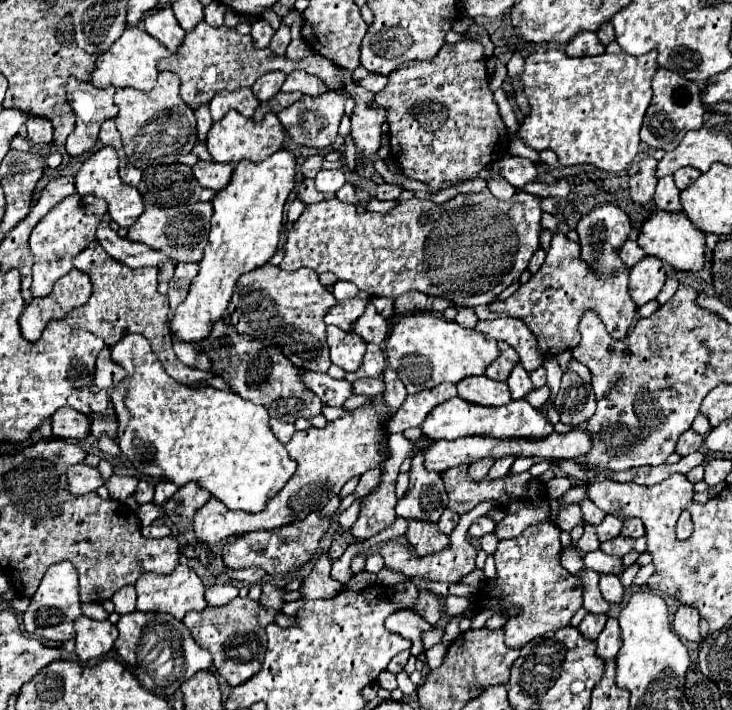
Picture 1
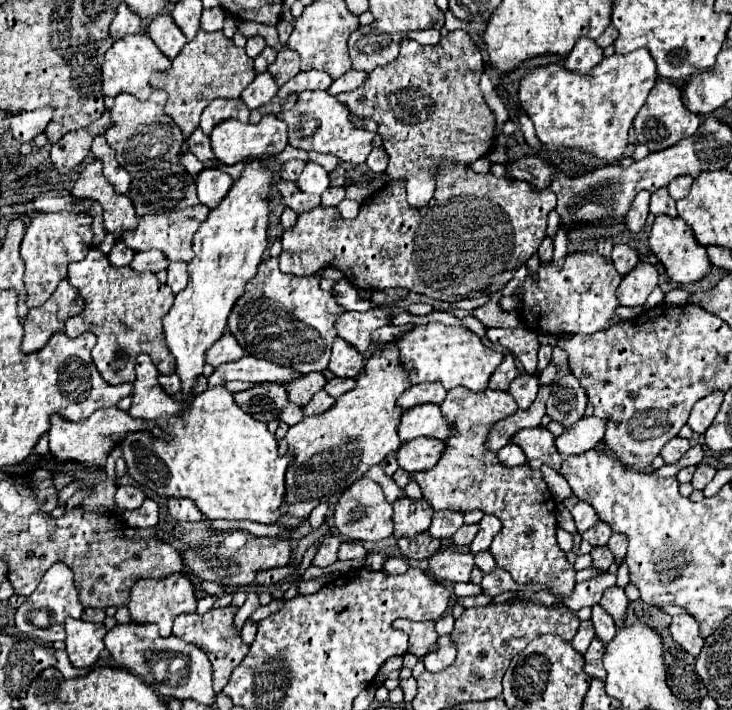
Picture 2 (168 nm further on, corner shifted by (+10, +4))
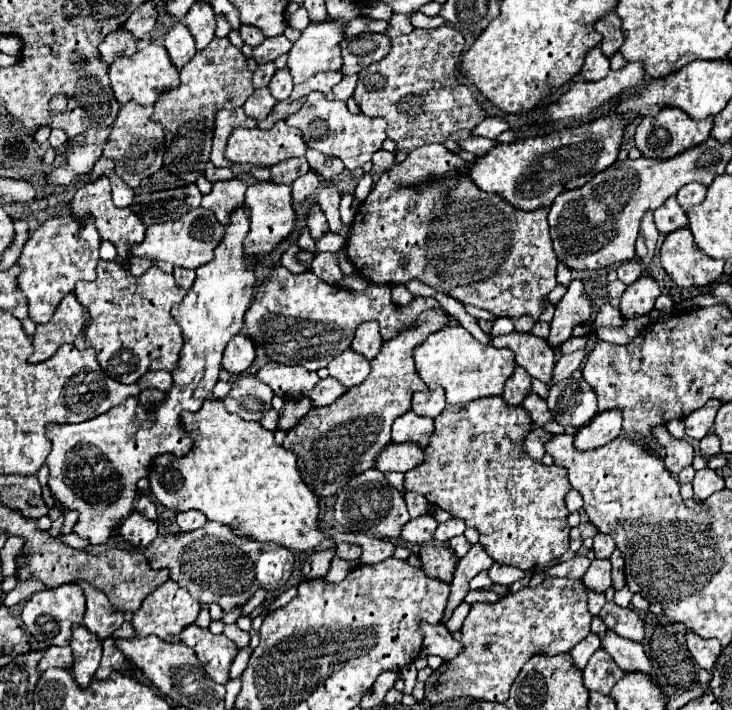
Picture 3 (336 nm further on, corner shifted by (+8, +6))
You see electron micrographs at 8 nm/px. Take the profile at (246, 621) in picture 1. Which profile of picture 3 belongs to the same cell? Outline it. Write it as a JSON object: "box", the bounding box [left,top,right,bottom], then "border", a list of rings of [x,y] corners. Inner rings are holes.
{"box":[181,626,237,684],"border":[[[187,626],[181,632],[181,642],[195,650],[201,666],[211,680],[225,684],[233,658],[237,656],[235,644],[225,636],[215,636],[199,626]]]}

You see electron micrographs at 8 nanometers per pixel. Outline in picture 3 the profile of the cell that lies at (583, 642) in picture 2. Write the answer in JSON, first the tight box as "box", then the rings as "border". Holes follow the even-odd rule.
{"box":[569,634,601,670],"border":[[[589,634],[589,636],[587,636],[583,642],[579,642],[573,650],[569,650],[569,654],[571,654],[571,658],[573,658],[573,666],[579,668],[579,670],[583,670],[583,666],[587,666],[587,662],[589,662],[591,654],[593,654],[595,650],[599,650],[599,644],[601,644],[599,636],[597,636],[597,634]]]}

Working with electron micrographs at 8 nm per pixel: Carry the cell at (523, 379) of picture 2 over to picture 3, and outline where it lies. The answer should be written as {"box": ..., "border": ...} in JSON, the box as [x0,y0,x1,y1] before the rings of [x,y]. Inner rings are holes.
{"box":[521,394,555,426],"border":[[[529,394],[529,396],[523,400],[521,406],[529,412],[529,416],[531,416],[533,422],[535,422],[535,426],[545,426],[547,422],[555,422],[553,414],[551,414],[549,408],[547,408],[547,402],[545,402],[543,398],[539,398],[537,394]]]}

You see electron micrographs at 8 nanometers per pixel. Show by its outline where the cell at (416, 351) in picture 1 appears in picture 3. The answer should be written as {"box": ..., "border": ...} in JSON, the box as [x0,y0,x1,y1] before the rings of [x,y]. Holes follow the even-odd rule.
{"box":[413,326,515,404],"border":[[[447,326],[431,334],[413,352],[417,374],[431,388],[443,388],[449,404],[463,404],[485,396],[501,396],[507,378],[515,370],[515,358],[507,348],[477,342],[463,326]]]}

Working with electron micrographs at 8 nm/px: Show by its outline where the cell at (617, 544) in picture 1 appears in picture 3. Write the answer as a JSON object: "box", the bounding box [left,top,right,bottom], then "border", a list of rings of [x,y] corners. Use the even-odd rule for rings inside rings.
{"box":[583,560,611,592],"border":[[[593,560],[587,574],[583,576],[583,584],[593,592],[605,592],[611,586],[611,562]]]}

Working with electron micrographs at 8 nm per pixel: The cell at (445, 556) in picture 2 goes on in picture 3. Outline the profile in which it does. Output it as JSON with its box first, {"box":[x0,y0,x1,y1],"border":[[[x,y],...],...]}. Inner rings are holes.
{"box":[471,572,495,590],"border":[[[481,572],[479,576],[475,576],[471,580],[471,590],[491,590],[495,586],[495,582],[489,578],[487,572]]]}

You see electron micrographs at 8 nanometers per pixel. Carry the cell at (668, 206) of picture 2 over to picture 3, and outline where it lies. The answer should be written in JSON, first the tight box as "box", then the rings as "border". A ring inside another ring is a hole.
{"box":[655,196,687,236],"border":[[[671,196],[661,208],[655,210],[655,226],[657,226],[659,234],[663,234],[663,236],[687,226],[687,214],[679,206],[675,196]]]}

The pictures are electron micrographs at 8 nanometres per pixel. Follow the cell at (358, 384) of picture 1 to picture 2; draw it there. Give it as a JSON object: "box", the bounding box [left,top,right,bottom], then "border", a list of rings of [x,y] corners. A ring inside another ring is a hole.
{"box":[325,378,357,398],"border":[[[333,378],[333,380],[327,382],[325,392],[329,392],[333,398],[339,398],[341,394],[353,390],[355,382],[357,382],[357,378]]]}

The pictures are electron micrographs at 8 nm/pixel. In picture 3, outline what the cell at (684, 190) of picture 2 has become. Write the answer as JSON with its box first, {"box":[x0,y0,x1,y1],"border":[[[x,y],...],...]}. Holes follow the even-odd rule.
{"box":[677,182,707,212],"border":[[[691,182],[687,186],[683,186],[679,192],[677,192],[677,200],[679,204],[683,206],[683,210],[687,212],[691,206],[697,206],[699,202],[705,200],[705,194],[707,194],[707,188],[699,182]]]}

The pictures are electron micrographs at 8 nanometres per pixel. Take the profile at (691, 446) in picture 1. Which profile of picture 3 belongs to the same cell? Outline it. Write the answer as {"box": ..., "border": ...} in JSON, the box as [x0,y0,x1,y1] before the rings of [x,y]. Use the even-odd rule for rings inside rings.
{"box":[651,426,693,476],"border":[[[653,426],[651,434],[657,438],[657,442],[667,450],[665,456],[665,468],[677,476],[683,468],[691,466],[693,462],[693,446],[687,440],[673,438],[665,426]]]}

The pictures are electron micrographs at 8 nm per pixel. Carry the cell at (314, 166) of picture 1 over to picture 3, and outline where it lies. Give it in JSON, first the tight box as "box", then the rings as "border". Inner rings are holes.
{"box":[271,158,309,184],"border":[[[289,158],[271,166],[271,182],[275,184],[293,184],[299,176],[307,174],[309,164],[305,158]]]}

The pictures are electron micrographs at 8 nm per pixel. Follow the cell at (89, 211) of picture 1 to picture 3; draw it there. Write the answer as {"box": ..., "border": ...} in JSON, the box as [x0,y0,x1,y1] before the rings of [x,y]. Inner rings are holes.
{"box":[17,218,101,324],"border":[[[49,218],[41,228],[31,234],[17,262],[23,268],[23,272],[17,276],[17,286],[27,298],[29,318],[35,324],[47,324],[55,314],[59,302],[75,290],[75,284],[79,280],[95,280],[95,266],[99,264],[99,246],[101,238],[95,230],[93,218]]]}

